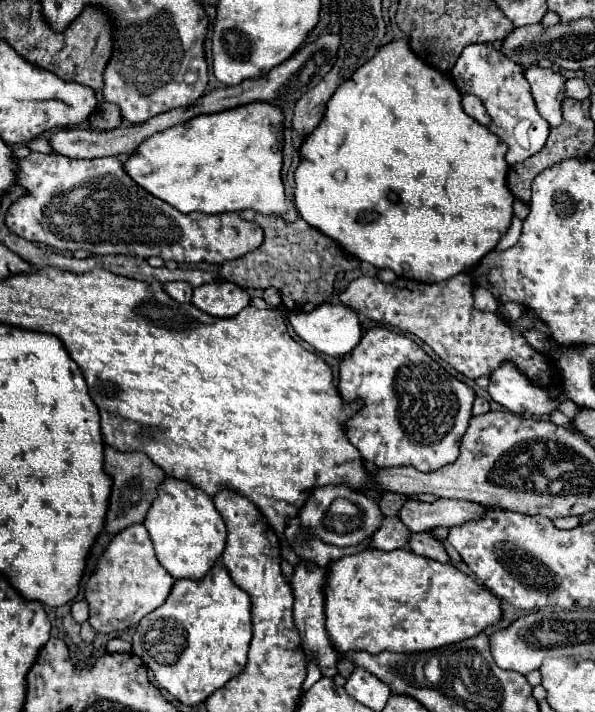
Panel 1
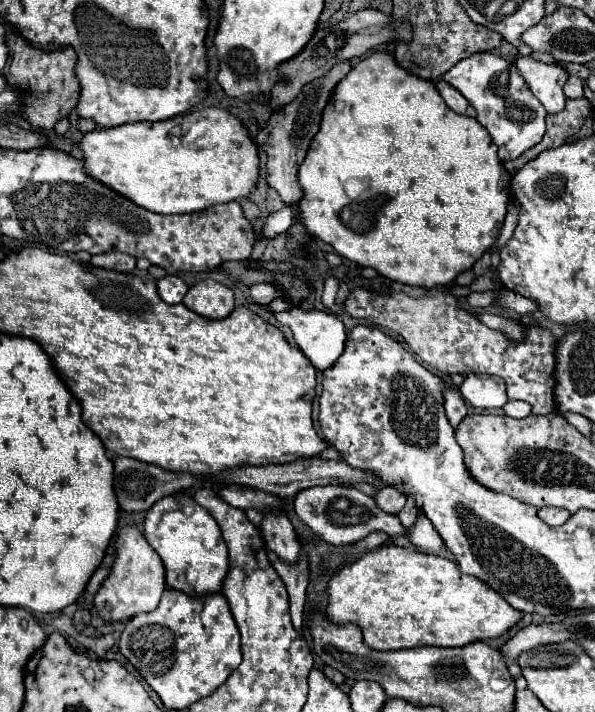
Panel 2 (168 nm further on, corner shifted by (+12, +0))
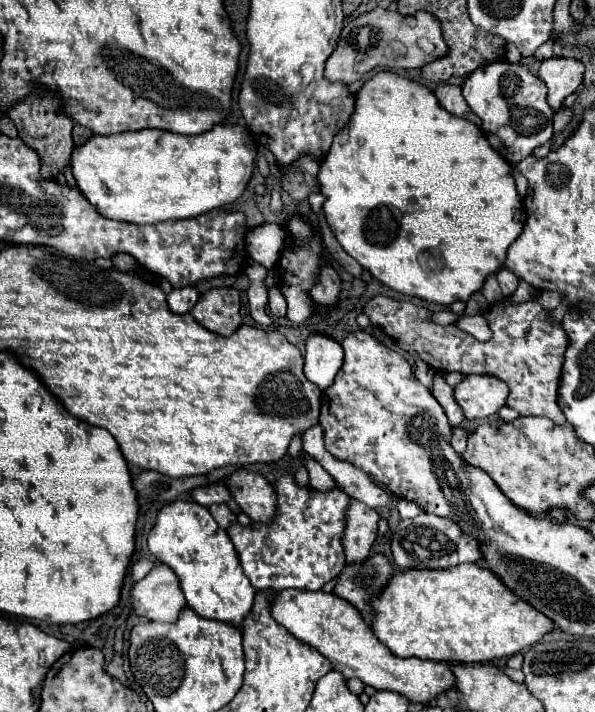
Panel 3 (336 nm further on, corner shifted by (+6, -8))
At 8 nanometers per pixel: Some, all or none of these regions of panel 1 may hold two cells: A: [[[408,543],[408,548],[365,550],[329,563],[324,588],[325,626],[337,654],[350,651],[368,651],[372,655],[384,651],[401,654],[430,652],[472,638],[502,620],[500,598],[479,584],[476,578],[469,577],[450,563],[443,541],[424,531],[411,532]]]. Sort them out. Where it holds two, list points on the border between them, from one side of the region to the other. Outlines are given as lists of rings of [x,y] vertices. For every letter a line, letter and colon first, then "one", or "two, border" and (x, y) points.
A: two, border (407, 548), (420, 555), (448, 562)

